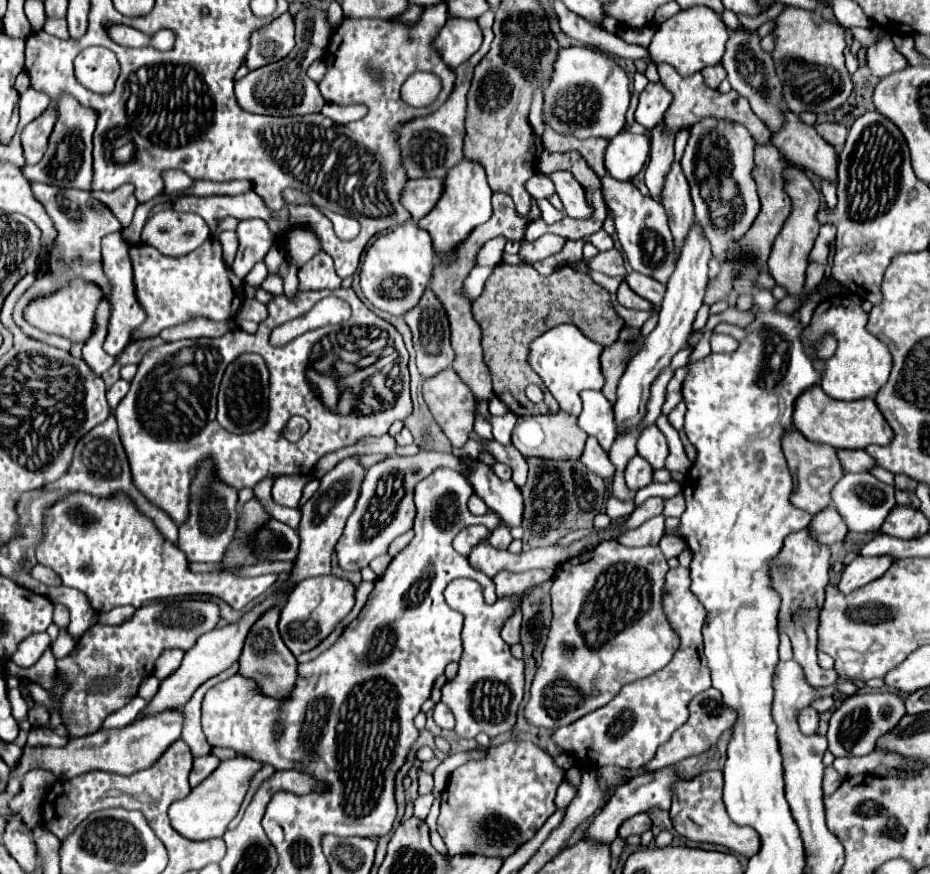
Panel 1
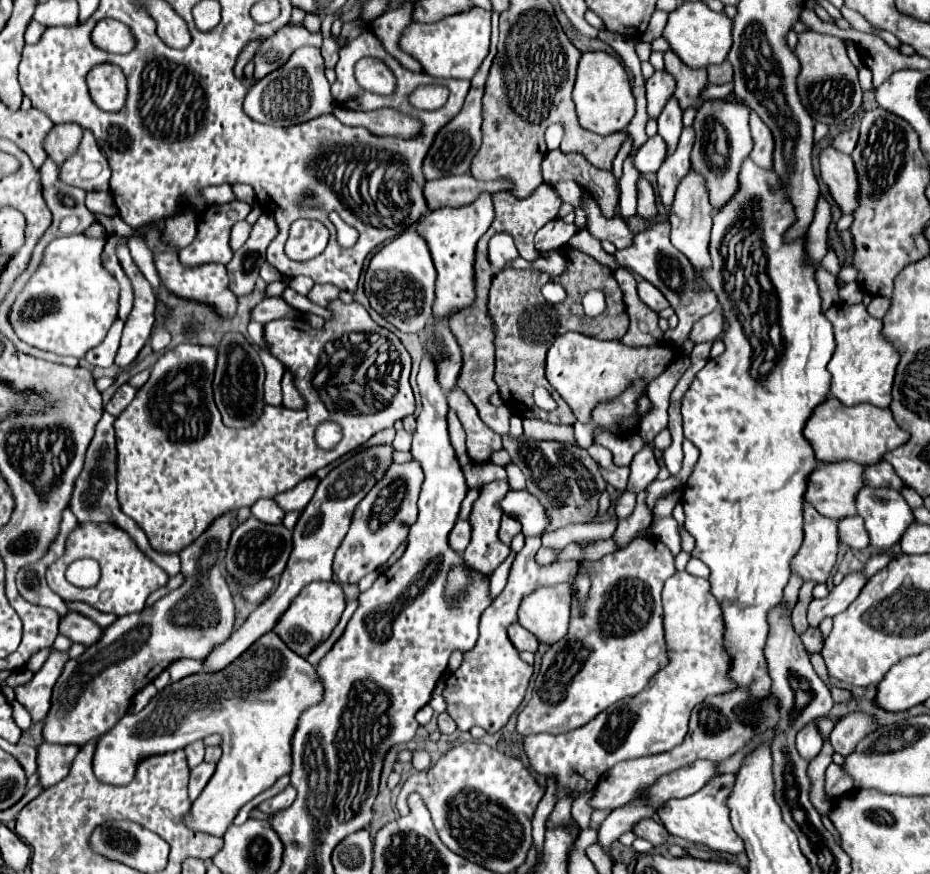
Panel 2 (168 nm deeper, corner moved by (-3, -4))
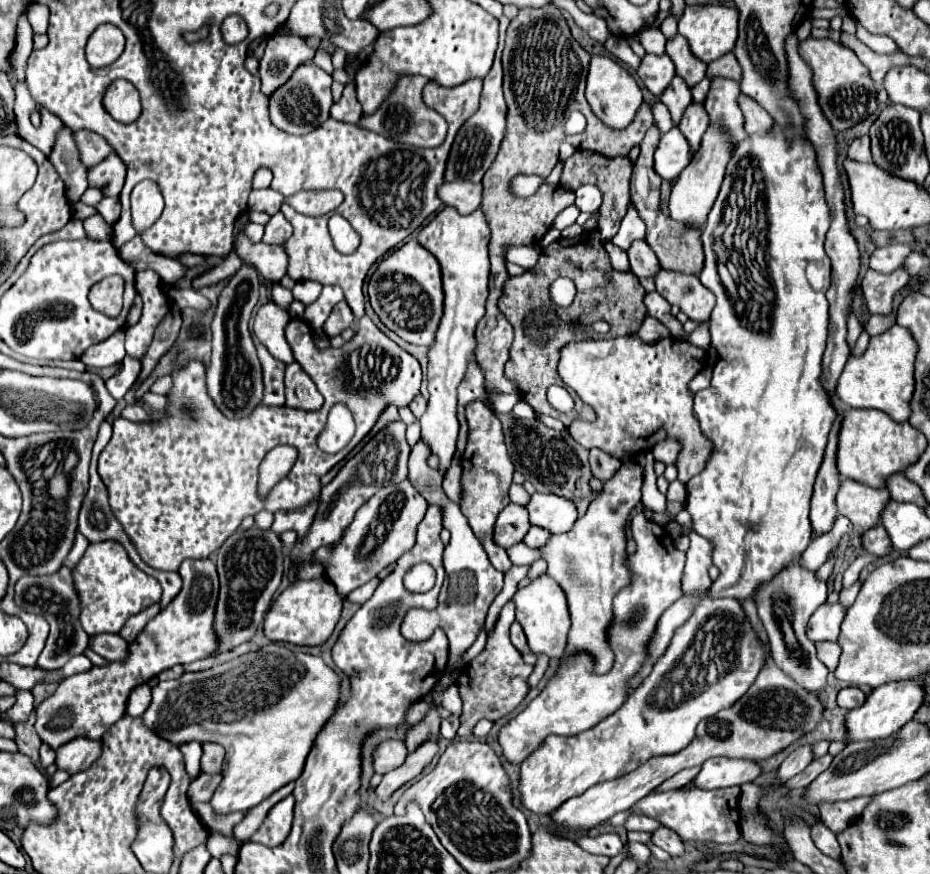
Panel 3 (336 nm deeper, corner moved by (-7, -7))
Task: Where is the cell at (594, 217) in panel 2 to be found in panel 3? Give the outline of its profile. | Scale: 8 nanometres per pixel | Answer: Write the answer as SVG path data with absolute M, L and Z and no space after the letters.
M634 240L630 244L628 258L630 258L630 268L636 276L646 276L646 278L654 276L654 270L658 268L658 258L644 240Z

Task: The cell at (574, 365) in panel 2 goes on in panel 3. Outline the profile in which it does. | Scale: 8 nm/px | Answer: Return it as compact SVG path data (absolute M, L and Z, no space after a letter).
M624 336L614 340L582 340L568 342L560 350L558 376L560 380L572 388L584 404L592 406L596 412L596 420L592 424L572 424L570 436L584 448L600 448L614 458L620 458L624 452L640 452L650 450L658 440L674 436L682 440L682 452L676 460L678 478L688 482L694 474L702 472L706 458L710 456L710 442L702 438L698 430L698 420L692 412L692 394L688 392L688 382L696 376L696 372L704 366L706 352L688 344L686 340L664 338L654 344L644 344L638 336Z

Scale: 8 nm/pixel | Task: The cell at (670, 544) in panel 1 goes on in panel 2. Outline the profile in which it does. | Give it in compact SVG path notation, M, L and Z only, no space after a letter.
M658 517L652 521L650 525L650 531L670 547L670 551L674 555L678 555L682 551L682 539L680 539L680 533L678 533L678 523L674 517Z

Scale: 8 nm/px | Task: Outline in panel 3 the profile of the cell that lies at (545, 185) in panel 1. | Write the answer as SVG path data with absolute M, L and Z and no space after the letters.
M590 184L580 186L578 190L574 190L574 194L576 194L576 202L574 202L574 204L578 206L580 212L594 214L594 212L600 208L600 204L602 204L602 194L600 194L600 190L594 188L594 186L590 186Z

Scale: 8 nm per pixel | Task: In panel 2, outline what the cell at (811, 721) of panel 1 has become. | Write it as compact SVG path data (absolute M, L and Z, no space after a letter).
M814 723L806 725L796 735L796 749L802 755L802 759L806 759L806 761L812 761L820 753L820 749L822 749L822 737L820 737L820 731L818 731L818 727Z

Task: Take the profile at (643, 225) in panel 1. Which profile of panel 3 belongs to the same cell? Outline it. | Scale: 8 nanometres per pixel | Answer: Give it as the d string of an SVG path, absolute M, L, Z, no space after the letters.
M660 268L654 276L656 290L694 322L706 322L714 310L714 294L702 286L696 274Z

